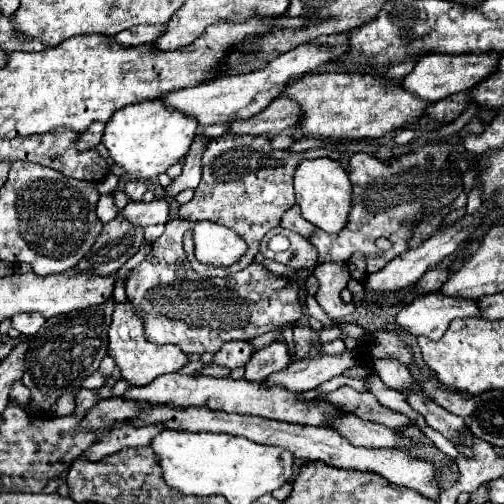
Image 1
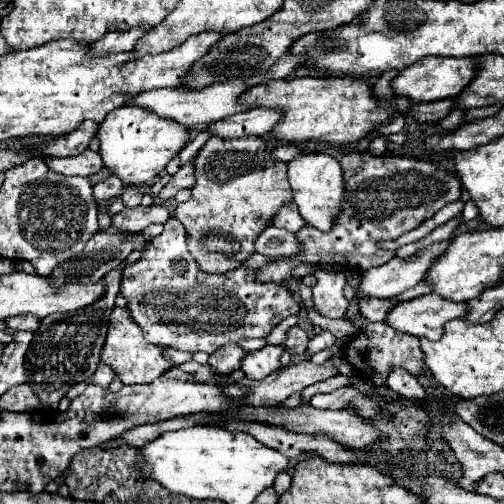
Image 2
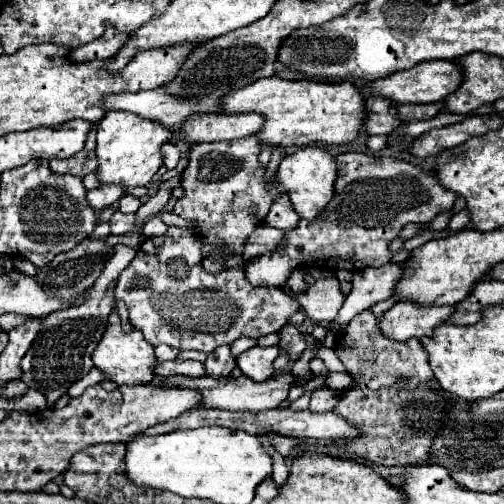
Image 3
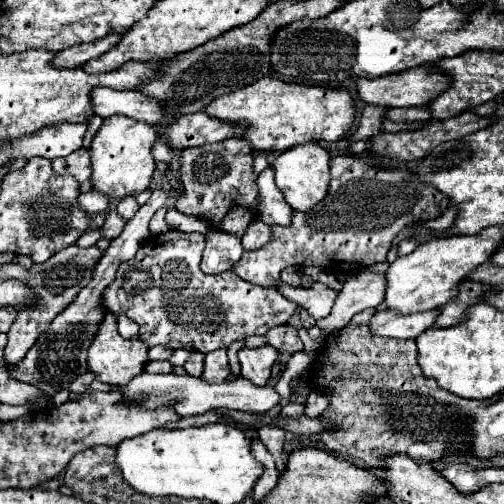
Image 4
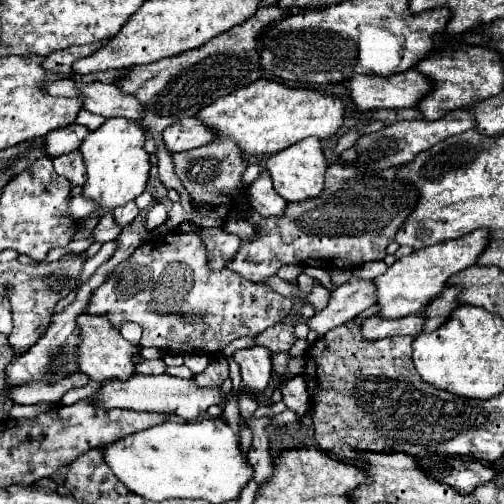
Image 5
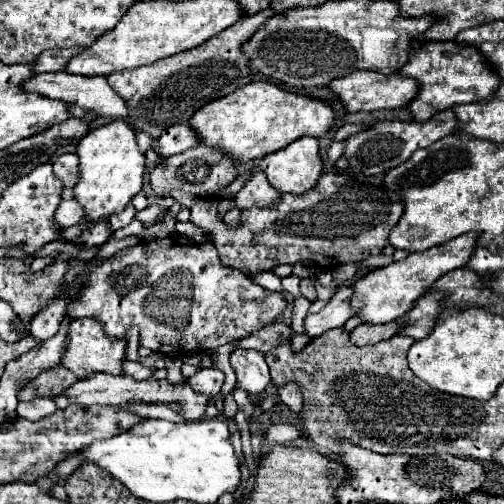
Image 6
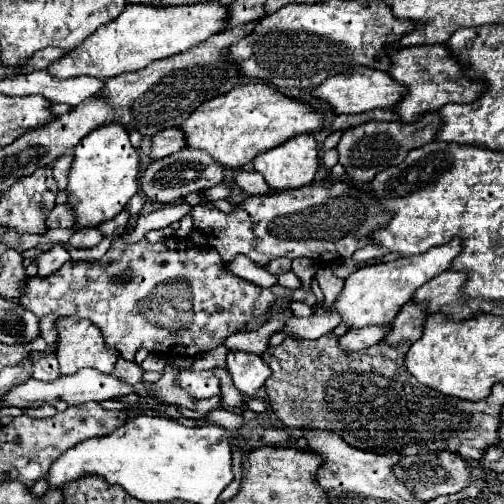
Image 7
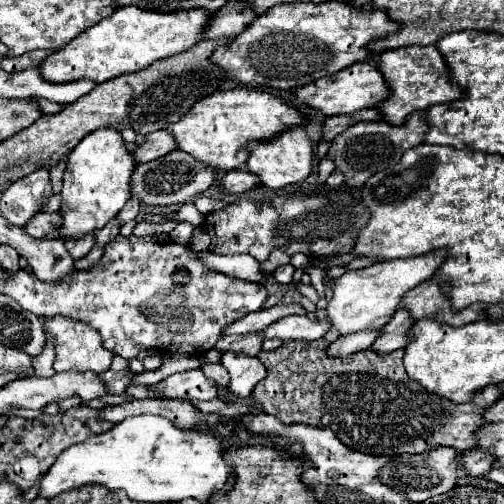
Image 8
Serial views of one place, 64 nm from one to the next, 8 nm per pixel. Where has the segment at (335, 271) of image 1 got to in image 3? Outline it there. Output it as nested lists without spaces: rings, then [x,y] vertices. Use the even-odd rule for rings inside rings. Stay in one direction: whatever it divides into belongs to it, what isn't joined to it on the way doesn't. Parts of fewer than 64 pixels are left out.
[[[334,276],[318,278],[304,292],[288,292],[294,300],[300,302],[300,308],[316,322],[332,320],[336,316],[336,308],[344,302],[344,294],[340,292],[338,280]]]

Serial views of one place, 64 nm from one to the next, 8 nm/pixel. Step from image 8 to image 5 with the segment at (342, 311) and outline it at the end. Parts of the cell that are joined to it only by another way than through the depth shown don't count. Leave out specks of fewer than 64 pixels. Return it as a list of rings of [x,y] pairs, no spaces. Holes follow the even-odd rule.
[[[476,230],[470,234],[464,234],[456,240],[448,240],[444,244],[422,248],[420,252],[412,252],[406,258],[396,260],[382,276],[374,278],[376,288],[376,306],[378,316],[384,320],[396,320],[404,318],[408,314],[416,314],[432,296],[438,296],[444,288],[444,280],[452,276],[452,272],[460,272],[476,262],[476,256],[484,250],[484,244],[488,242],[488,232]]]

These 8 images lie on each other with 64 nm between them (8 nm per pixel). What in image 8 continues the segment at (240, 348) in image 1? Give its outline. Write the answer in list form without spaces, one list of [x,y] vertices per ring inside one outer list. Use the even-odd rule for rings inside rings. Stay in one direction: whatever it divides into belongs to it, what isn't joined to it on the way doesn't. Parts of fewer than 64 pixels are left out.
[[[188,370],[182,374],[172,374],[158,384],[148,386],[152,392],[162,394],[164,398],[184,398],[184,400],[214,400],[218,390],[216,384],[210,382],[202,370]]]

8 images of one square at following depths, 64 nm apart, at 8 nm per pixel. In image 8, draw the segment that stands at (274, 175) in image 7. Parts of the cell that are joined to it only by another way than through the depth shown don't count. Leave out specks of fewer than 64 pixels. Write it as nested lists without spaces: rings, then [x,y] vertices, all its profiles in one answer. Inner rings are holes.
[[[298,126],[286,128],[284,132],[280,132],[278,136],[270,138],[270,140],[250,140],[248,152],[250,152],[250,156],[246,160],[248,172],[256,174],[260,178],[260,182],[272,190],[288,186],[288,184],[298,184],[312,172],[312,156],[314,156],[312,142],[308,140],[306,132]]]

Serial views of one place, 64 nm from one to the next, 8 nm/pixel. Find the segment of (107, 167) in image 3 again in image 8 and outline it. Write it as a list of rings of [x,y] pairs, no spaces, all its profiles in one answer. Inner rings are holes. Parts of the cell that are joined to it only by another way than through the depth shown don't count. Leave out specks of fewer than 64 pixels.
[[[102,128],[100,132],[92,132],[86,136],[68,156],[64,170],[64,186],[62,186],[62,204],[60,218],[62,224],[56,228],[60,238],[78,240],[86,234],[100,230],[106,222],[110,222],[130,198],[130,176],[134,172],[134,160],[120,136],[118,130]]]

